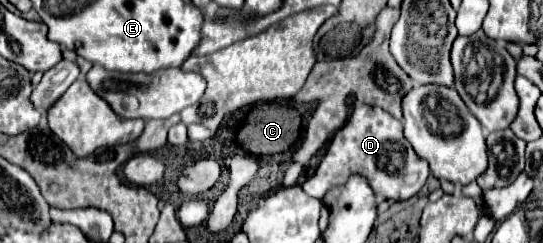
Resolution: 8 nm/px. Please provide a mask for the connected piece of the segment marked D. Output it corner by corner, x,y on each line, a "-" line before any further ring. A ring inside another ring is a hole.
361,105
355,107
347,117
345,125
335,131
315,175
303,181
301,187
307,195
321,199
331,185
341,185
343,181
347,181
351,173
359,173
367,177
369,185
375,189
375,193
381,199
399,201
419,193
419,189
425,185
425,179
429,175
429,165
425,159
421,159
415,153
411,143
403,137
401,121
393,119
389,113
385,113
379,107

